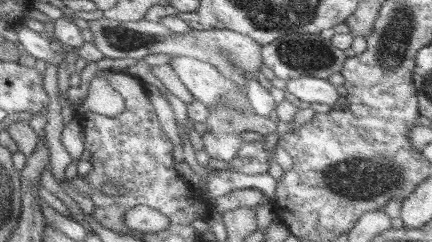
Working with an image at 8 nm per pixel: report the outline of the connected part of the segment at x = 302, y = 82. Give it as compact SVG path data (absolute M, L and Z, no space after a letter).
M309 75L288 80L285 85L289 94L309 104L327 104L332 107L340 96L336 86L329 83L328 79L318 79Z

